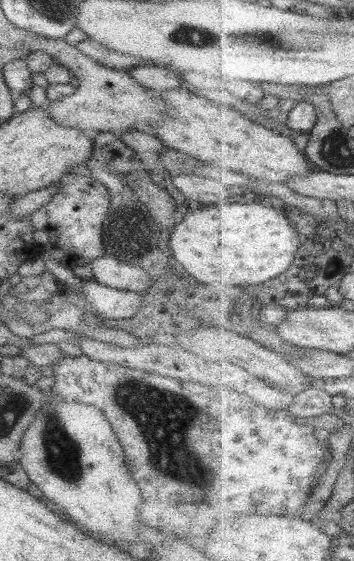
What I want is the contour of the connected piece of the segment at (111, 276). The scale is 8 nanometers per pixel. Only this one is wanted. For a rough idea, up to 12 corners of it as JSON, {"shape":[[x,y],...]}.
{"shape":[[105,254],[90,262],[103,286],[134,293],[150,289],[154,278]]}

